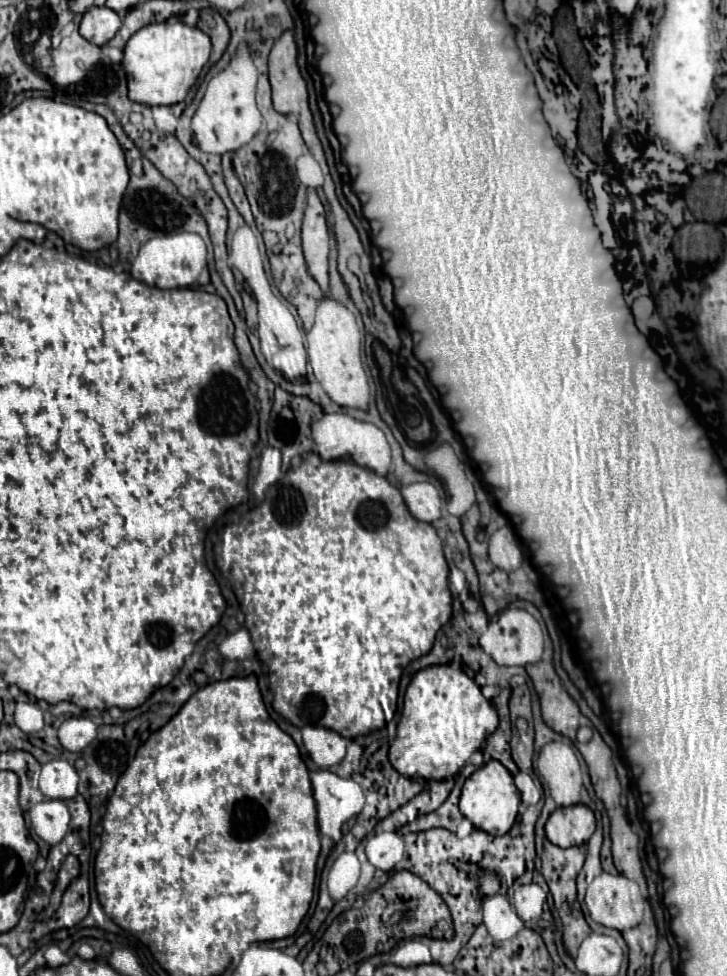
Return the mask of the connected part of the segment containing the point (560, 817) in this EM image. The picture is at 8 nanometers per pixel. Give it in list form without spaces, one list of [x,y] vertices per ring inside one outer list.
[[[575,804],[567,808],[557,808],[547,824],[545,834],[549,842],[559,848],[583,846],[595,832],[595,814],[585,804]]]

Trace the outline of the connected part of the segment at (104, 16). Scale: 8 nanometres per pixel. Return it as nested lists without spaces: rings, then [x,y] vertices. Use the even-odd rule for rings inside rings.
[[[93,6],[83,14],[79,32],[87,42],[95,46],[103,46],[117,34],[119,26],[121,26],[121,18],[117,12],[113,12],[111,8]]]

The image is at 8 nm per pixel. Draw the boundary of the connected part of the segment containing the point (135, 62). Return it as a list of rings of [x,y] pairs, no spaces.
[[[169,20],[159,22],[151,26],[143,26],[143,30],[137,30],[123,50],[123,68],[127,74],[127,86],[129,86],[129,98],[133,102],[145,104],[145,106],[171,106],[181,100],[185,100],[189,88],[197,82],[203,66],[207,64],[211,54],[211,40],[207,34],[203,34],[199,28],[191,28],[183,24],[181,20]]]

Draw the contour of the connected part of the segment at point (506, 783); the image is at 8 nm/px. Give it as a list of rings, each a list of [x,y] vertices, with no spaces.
[[[495,760],[485,762],[483,766],[479,766],[463,784],[461,790],[461,798],[459,798],[459,808],[461,814],[479,830],[493,834],[493,836],[503,836],[505,832],[509,832],[509,828],[513,826],[515,818],[517,818],[517,810],[519,810],[519,802],[521,796],[513,784],[513,776],[509,774],[509,770]]]

